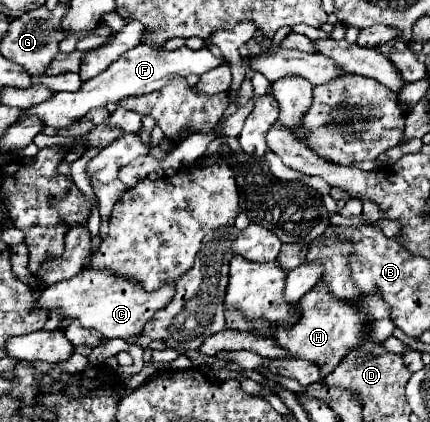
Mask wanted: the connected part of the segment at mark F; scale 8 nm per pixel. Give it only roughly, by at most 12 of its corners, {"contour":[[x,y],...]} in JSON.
{"contour":[[140,43],[80,91],[58,91],[22,109],[68,127],[88,111],[202,75],[224,61],[206,47]]}

